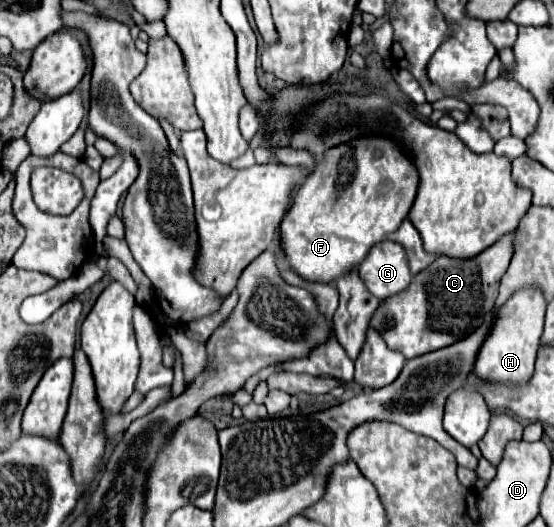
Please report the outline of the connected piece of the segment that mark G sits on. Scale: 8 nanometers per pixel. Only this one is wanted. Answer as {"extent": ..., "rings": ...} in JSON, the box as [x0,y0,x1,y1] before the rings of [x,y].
{"extent":[359,241,411,299],"rings":[[[381,241],[359,265],[359,277],[367,291],[377,299],[399,295],[411,283],[411,271],[405,249],[395,241]]]}

